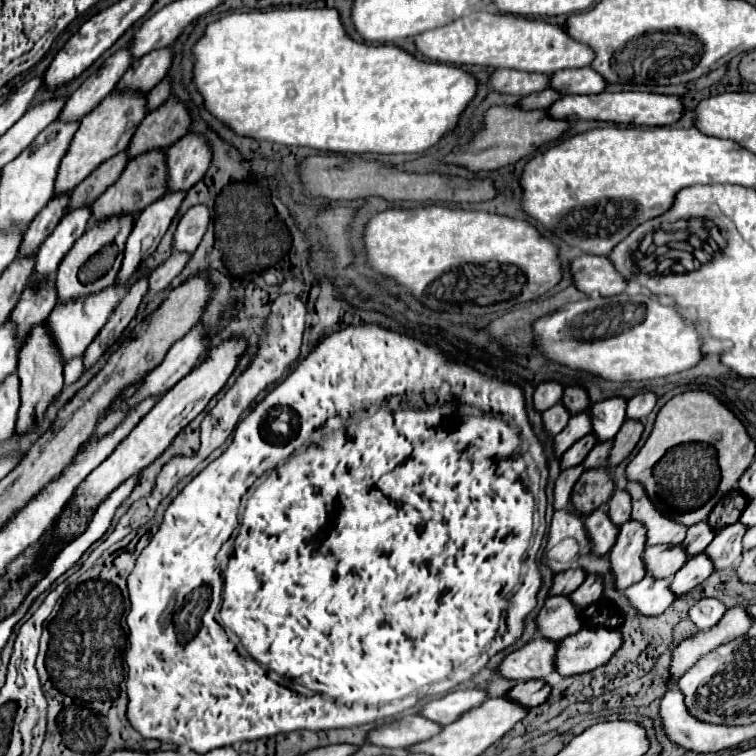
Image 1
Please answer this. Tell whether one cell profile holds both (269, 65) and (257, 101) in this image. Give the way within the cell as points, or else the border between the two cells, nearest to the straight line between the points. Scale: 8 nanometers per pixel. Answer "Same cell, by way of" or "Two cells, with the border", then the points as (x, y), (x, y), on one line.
Same cell, by way of (274, 85)

